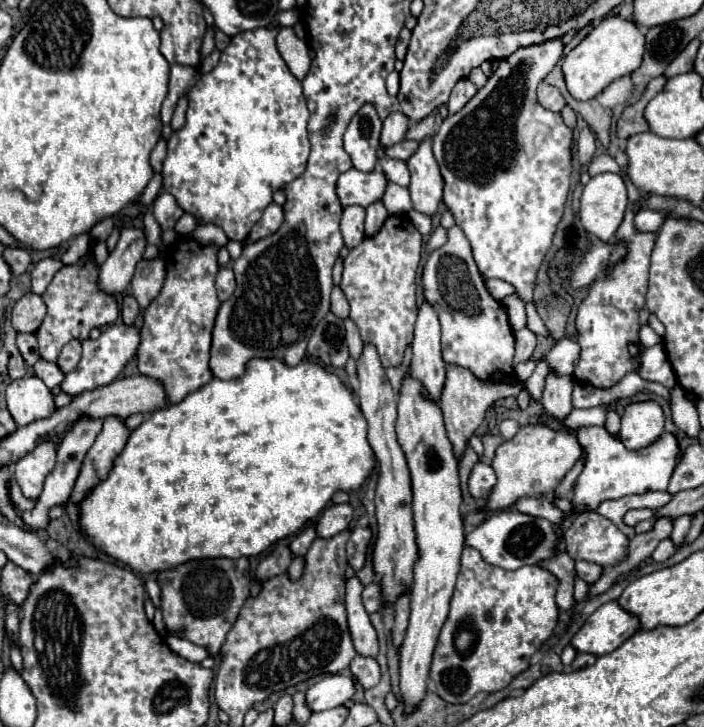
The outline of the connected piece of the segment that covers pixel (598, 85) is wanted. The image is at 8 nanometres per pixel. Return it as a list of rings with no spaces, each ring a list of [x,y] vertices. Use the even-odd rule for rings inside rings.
[[[619,15],[605,17],[565,59],[563,59],[563,73],[569,93],[579,99],[587,101],[597,97],[611,81],[631,75],[643,59],[645,53],[645,33],[643,29],[631,21],[623,19]]]

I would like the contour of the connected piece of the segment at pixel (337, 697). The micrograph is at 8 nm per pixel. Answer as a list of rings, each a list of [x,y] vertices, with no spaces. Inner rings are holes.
[[[327,675],[307,689],[307,705],[311,711],[333,709],[347,703],[355,691],[355,679],[351,675]]]

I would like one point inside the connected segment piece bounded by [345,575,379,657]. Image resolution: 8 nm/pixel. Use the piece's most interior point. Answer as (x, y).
(364, 635)

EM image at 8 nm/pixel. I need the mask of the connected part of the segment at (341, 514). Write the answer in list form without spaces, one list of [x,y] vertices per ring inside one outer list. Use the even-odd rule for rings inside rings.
[[[349,503],[343,505],[329,505],[317,521],[317,535],[319,537],[333,537],[347,529],[349,521],[353,519],[353,507]]]

